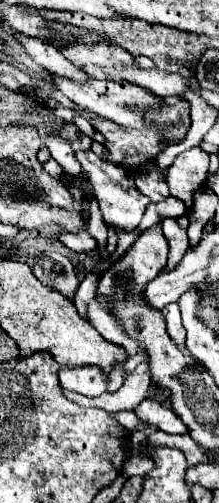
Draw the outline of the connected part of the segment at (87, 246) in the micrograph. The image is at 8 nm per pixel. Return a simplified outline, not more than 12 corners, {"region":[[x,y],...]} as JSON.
{"region":[[88,232],[60,234],[72,252],[90,252],[96,240]]}

